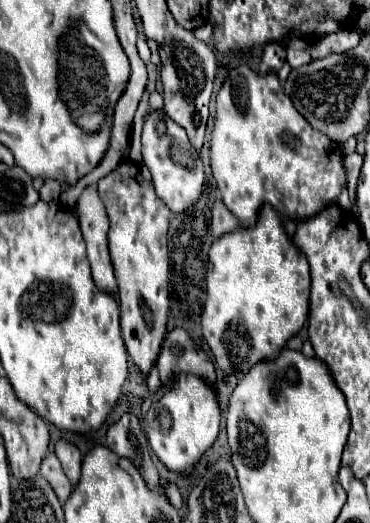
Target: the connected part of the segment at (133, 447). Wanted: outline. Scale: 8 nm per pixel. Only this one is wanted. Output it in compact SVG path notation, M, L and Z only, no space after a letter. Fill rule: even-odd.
M125 414L117 424L113 424L107 432L109 450L121 458L127 458L139 468L141 476L147 480L149 488L159 488L159 472L151 462L149 446L145 432L135 414Z

